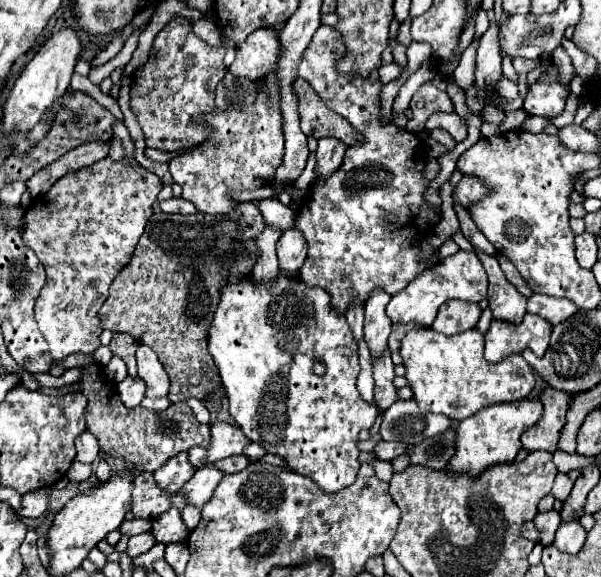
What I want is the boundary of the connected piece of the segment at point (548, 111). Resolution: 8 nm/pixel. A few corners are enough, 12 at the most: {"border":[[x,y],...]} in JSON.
{"border":[[548,66],[540,86],[524,98],[528,114],[562,114],[570,90],[558,82],[558,68]]}

